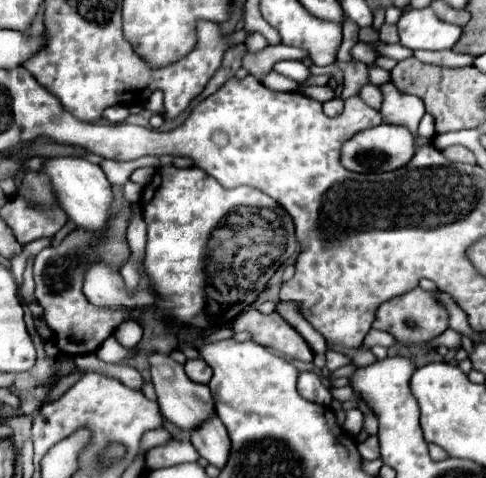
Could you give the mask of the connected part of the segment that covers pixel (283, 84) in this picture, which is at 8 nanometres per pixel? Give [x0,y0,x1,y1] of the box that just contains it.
[263,72,299,90]

